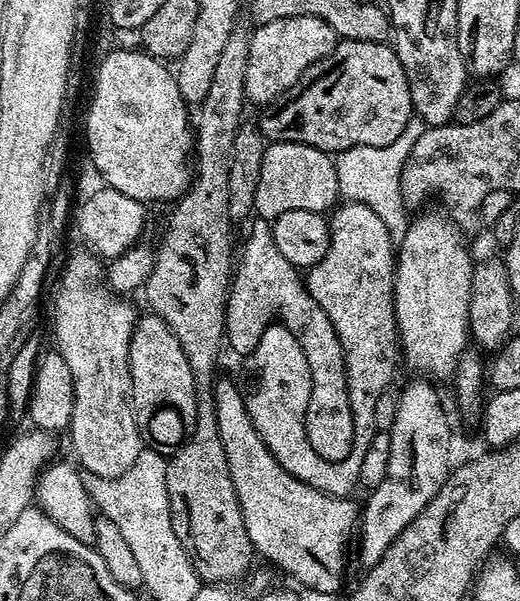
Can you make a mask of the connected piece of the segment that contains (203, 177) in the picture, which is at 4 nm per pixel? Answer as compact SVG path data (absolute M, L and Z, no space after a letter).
M235 31L231 34L231 38L229 39L229 43L225 43L225 51L221 51L221 59L217 62L217 68L213 71L213 83L209 87L209 95L205 95L205 99L203 100L202 105L198 106L197 113L199 113L199 121L197 117L197 124L194 126L193 129L193 176L191 178L191 185L187 188L186 193L183 194L182 197L179 198L178 201L174 202L173 208L175 209L171 213L171 219L167 223L167 230L163 233L163 242L160 243L159 249L156 248L154 250L155 254L155 263L153 265L153 271L147 277L147 282L143 284L143 288L141 290L142 296L147 296L147 305L152 314L154 316L159 317L164 323L169 327L169 331L173 331L173 335L177 335L177 343L181 343L181 351L185 351L185 359L189 363L189 367L191 368L191 373L195 376L195 394L197 395L197 423L193 427L193 431L191 432L191 438L185 442L184 445L180 447L180 449L175 450L174 453L170 454L169 460L167 462L167 490L169 491L169 511L171 512L171 522L173 523L173 535L177 535L177 539L181 539L181 547L185 547L185 555L191 560L193 563L193 567L197 571L197 575L199 576L200 582L203 583L235 583L231 581L235 581L238 577L243 577L246 575L247 572L251 569L251 560L256 560L257 554L255 548L253 547L253 543L249 539L249 531L245 531L245 519L241 515L241 503L237 499L237 491L233 491L233 479L229 475L229 462L225 460L225 447L221 443L221 435L217 435L217 415L215 414L215 386L213 384L213 378L216 376L215 373L215 360L219 357L219 345L220 349L221 346L224 344L225 341L225 330L227 328L227 291L231 287L231 279L233 276L233 249L231 253L231 228L233 228L233 222L231 220L231 216L229 215L229 167L233 167L233 139L237 139L237 131L239 128L244 124L245 118L243 118L243 105L245 106L245 98L247 96L247 92L245 91L245 73L246 68L249 67L249 47L251 46L248 34L245 32L240 33L240 31Z

